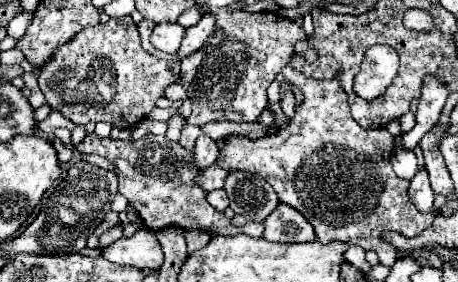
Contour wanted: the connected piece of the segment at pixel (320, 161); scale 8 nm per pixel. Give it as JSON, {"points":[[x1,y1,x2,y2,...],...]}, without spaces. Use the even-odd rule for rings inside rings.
{"points":[[286,66,282,74,288,82,292,82,294,88,298,88,304,94,304,100,302,104,296,106,294,116,288,118,288,122,282,126,282,130,276,136,258,138,258,140,234,136,222,142,218,156,220,166,226,168,226,172,248,170,262,176,276,190,280,202,296,208,314,226,316,238,320,242,334,242,334,240,344,240,348,244,360,242,364,250,374,250,382,264,392,266,397,260,397,253,392,246,382,240,382,230,388,230,392,226,408,226,410,214,420,214,420,226,428,228,438,214,436,208,420,212,416,204,410,200,408,180,398,178,394,174,386,154,386,150,394,150,394,136,384,128,366,130,350,116,348,96,340,86,338,74,334,74,334,78,328,80,314,80,310,76,306,78,306,74,290,66]]}

